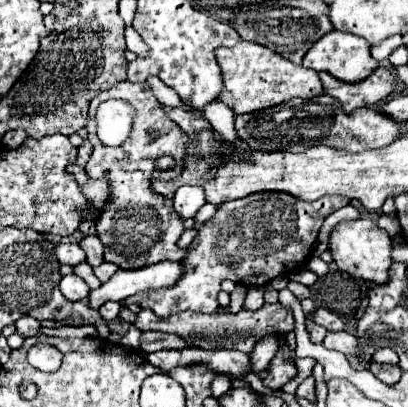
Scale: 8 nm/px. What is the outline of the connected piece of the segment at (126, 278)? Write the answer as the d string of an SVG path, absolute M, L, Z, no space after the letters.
M158 262L154 266L144 266L138 270L118 270L100 288L90 290L86 300L90 308L98 310L108 300L122 302L128 296L134 296L138 292L174 286L180 276L182 276L180 262Z

